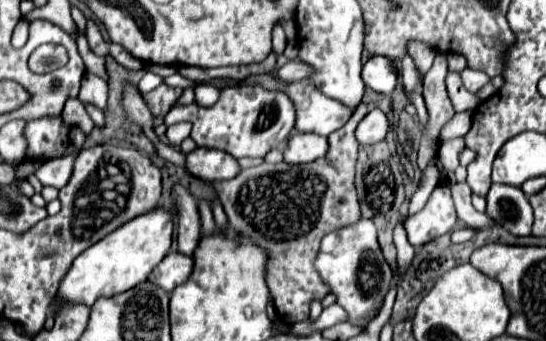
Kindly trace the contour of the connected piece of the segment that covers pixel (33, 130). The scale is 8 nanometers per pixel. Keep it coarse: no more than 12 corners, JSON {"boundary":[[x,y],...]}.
{"boundary":[[61,117],[29,121],[29,159],[61,157],[69,127]]}

